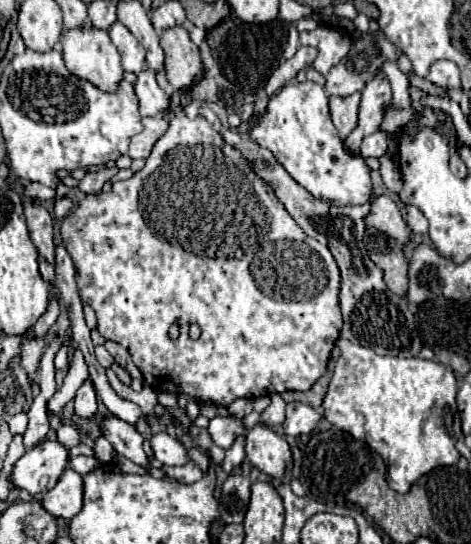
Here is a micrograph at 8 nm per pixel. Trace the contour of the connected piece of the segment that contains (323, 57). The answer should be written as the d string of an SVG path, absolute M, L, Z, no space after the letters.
M316 27L314 31L304 31L300 35L300 45L312 45L318 49L318 55L312 67L318 73L328 75L328 71L334 65L338 65L338 61L342 61L350 51L352 37L332 27Z

